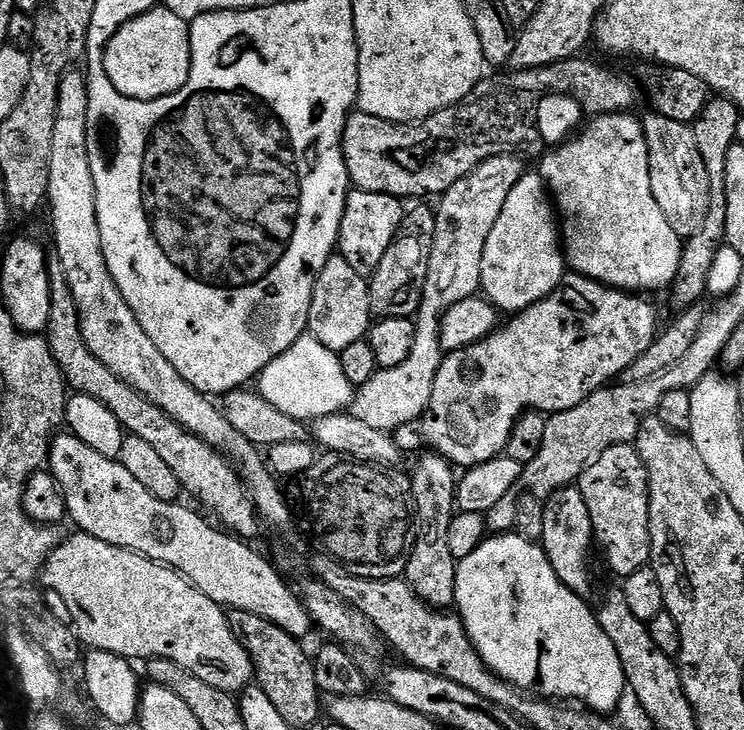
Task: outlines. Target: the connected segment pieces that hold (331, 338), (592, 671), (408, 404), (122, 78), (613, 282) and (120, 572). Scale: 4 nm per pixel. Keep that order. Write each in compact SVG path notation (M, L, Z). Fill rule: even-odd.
M333 254L326 266L322 266L322 274L318 274L316 279L308 315L308 332L314 338L318 338L322 346L338 354L346 350L346 346L365 339L373 323L368 280L362 274L358 274L358 270L352 269L346 263L346 258Z
M521 534L489 535L470 558L456 566L454 608L487 668L525 694L553 702L579 702L591 711L612 714L626 695L622 661L588 603L554 574L554 566L550 566L543 547Z
M519 155L491 156L439 197L440 208L435 209L436 236L432 239L424 297L414 317L416 341L410 350L410 358L406 358L402 366L379 369L370 382L355 389L350 409L354 418L374 426L374 430L392 434L403 424L412 424L427 412L434 378L446 355L440 342L443 314L454 306L454 302L462 302L481 291L482 250L486 250L486 238L490 238L490 230L494 230L494 222L498 222L498 214L502 214L510 190L514 190L525 174L523 162Z
M162 4L122 25L118 32L110 37L105 48L105 56L100 59L100 65L106 72L108 80L114 83L116 93L135 100L150 101L180 90L189 81L192 65L189 30L190 26L186 20Z
M610 112L607 116L589 119L575 135L565 140L564 143L555 145L551 150L545 151L544 155L539 157L538 171L548 186L551 202L558 213L559 223L562 225L563 254L567 267L577 276L585 276L600 284L607 284L610 288L619 288L622 292L633 294L644 294L647 293L647 288L667 289L676 279L684 245L682 238L674 230L674 226L666 222L666 214L662 214L658 206L658 201L654 198L654 190L650 190L650 154L646 146L646 134L643 123L639 119L635 120L634 117L635 115L627 112Z
M72 534L62 546L58 546L58 550L54 550L54 554L50 554L44 564L43 580L50 591L57 592L64 599L72 615L74 631L81 645L89 649L122 656L129 662L169 660L182 670L190 670L194 678L202 678L202 682L223 692L239 694L253 683L252 659L240 638L232 633L229 613L206 598L202 590L198 590L179 572L157 560L139 556L137 552L125 548L110 546L93 536Z

